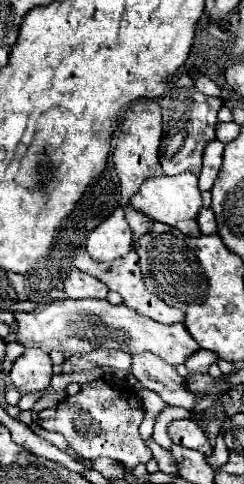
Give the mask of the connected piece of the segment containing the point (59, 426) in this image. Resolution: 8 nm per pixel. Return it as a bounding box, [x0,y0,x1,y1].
[38,380,152,466]

